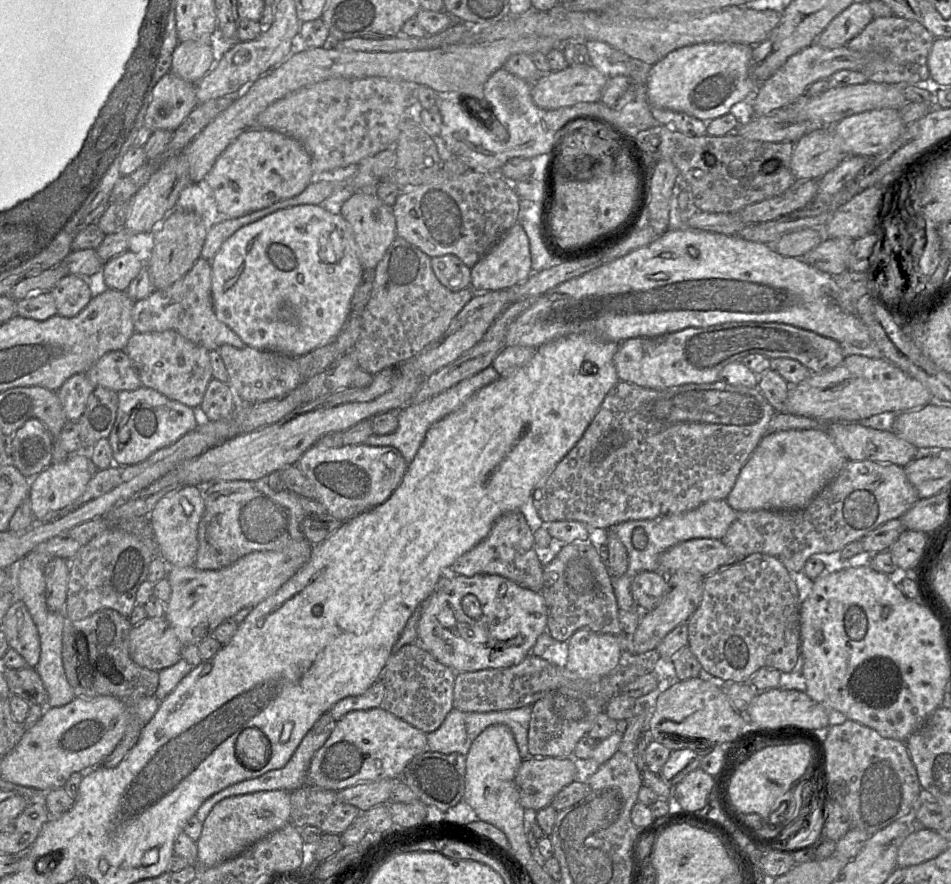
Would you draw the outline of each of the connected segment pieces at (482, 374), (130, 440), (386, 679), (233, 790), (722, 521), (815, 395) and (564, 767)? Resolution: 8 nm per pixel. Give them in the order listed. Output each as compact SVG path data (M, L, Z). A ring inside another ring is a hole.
M490 366L424 402L407 404L397 411L399 425L395 432L385 435L372 434L366 440L365 444L375 447L395 447L400 451L406 462L409 464L415 458L425 439L427 431L434 423L459 409L478 390L498 380L500 377L501 375L496 369Z
M141 386L134 391L119 392L118 398L117 417L108 437L114 465L139 464L154 452L175 444L198 427L194 408L170 400L154 389Z
M416 644L393 652L380 680L385 687L380 707L425 733L438 729L453 708L455 672Z
M331 728L324 729L320 733L315 733L312 730L310 730L303 737L289 761L282 768L270 770L259 777L243 780L213 794L202 803L202 805L197 810L195 816L203 824L214 805L224 798L236 795L255 793L258 791L286 790L288 792L293 792L294 790L307 784L307 774L311 759L316 753L316 751L324 745L324 743L330 736L330 733Z
M709 501L698 508L680 514L661 516L653 520L629 520L610 527L609 534L615 534L624 544L628 553L628 569L619 577L612 577L612 585L617 598L619 609L632 610L637 606L632 596L631 584L633 578L641 571L661 572L659 570L659 556L672 546L697 538L711 538L722 540L731 524L737 518L737 512L733 510L727 501ZM642 529L647 538L647 545L643 549L637 549L632 542L634 531Z
M851 355L834 369L824 374L812 374L803 382L789 387L785 404L786 414L813 418L819 422L859 421L884 412L906 412L919 410L934 401L929 390L899 367L885 359L871 359Z
M530 756L523 759L515 776L520 804L529 814L536 813L538 810L550 805L562 788L575 781L576 773L574 762L568 758Z

